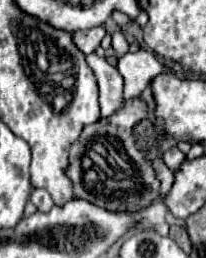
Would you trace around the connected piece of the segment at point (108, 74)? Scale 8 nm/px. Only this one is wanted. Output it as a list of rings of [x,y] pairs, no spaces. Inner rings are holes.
[[[95,52],[87,56],[87,64],[97,78],[101,116],[109,116],[123,104],[123,78],[115,66],[111,66],[105,58],[97,56]]]

